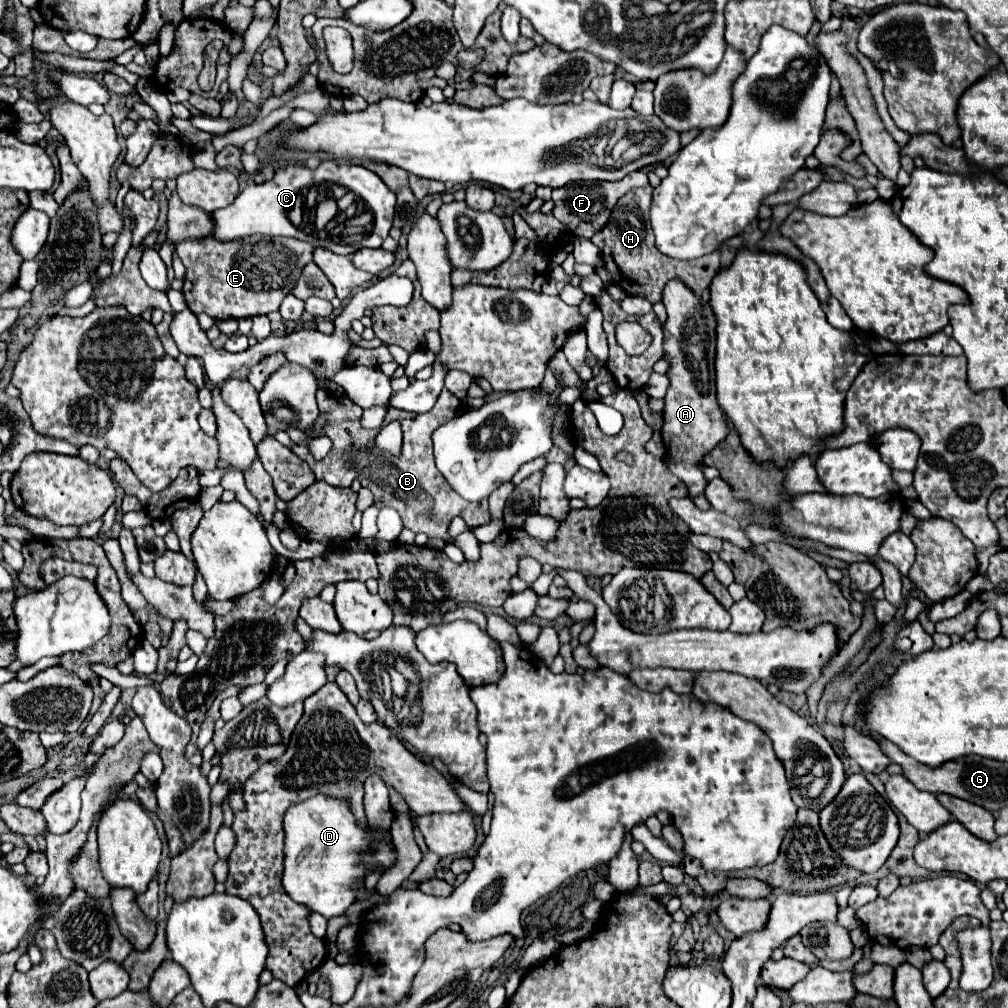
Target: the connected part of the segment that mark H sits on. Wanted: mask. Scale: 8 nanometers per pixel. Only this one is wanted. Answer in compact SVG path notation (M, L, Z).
M647 186L643 190L633 190L625 194L617 202L615 210L611 212L609 224L601 232L597 232L591 242L599 246L603 254L603 264L611 276L611 282L623 288L629 296L643 296L651 304L657 304L661 302L663 286L669 280L683 280L683 284L687 284L687 288L691 288L695 296L701 296L721 266L721 250L715 250L709 256L701 256L695 260L675 260L675 258L661 254L655 248L653 230L649 224L651 192L653 188Z

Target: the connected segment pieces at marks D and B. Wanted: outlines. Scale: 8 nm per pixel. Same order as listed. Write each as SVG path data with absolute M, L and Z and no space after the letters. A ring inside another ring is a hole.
M313 796L285 814L285 872L283 886L287 894L299 902L307 904L311 912L319 912L325 918L345 914L345 910L355 902L351 884L363 880L367 870L363 864L355 866L359 854L371 844L371 832L363 832L347 806L345 800L335 800L331 796Z
M443 388L435 406L425 414L405 412L397 408L387 410L387 420L397 420L401 422L401 428L403 428L403 452L399 458L393 458L387 452L371 448L373 430L365 430L359 424L363 410L357 404L351 404L347 396L331 390L317 390L317 398L321 398L321 410L327 412L325 436L333 440L333 450L323 460L315 460L305 444L295 444L291 448L301 460L305 460L311 466L317 480L325 480L327 484L333 484L333 486L347 486L347 468L359 468L357 476L361 484L373 492L373 496L377 498L377 506L397 508L401 518L407 520L405 528L413 532L423 532L429 538L445 538L451 520L455 516L463 516L463 512L487 512L487 502L463 500L447 484L447 480L435 468L435 462L433 462L431 434L435 432L435 428L439 428L447 420L453 420L465 410L463 402L447 388Z

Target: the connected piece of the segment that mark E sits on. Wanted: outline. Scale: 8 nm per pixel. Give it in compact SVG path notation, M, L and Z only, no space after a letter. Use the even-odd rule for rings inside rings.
M249 236L239 242L227 242L227 244L211 238L191 238L181 242L175 248L175 252L179 254L181 262L187 268L183 296L189 310L195 312L195 316L209 314L215 320L229 320L229 318L239 320L279 310L283 296L287 296L295 288L303 266L311 262L313 246L297 238L273 238L273 236Z

